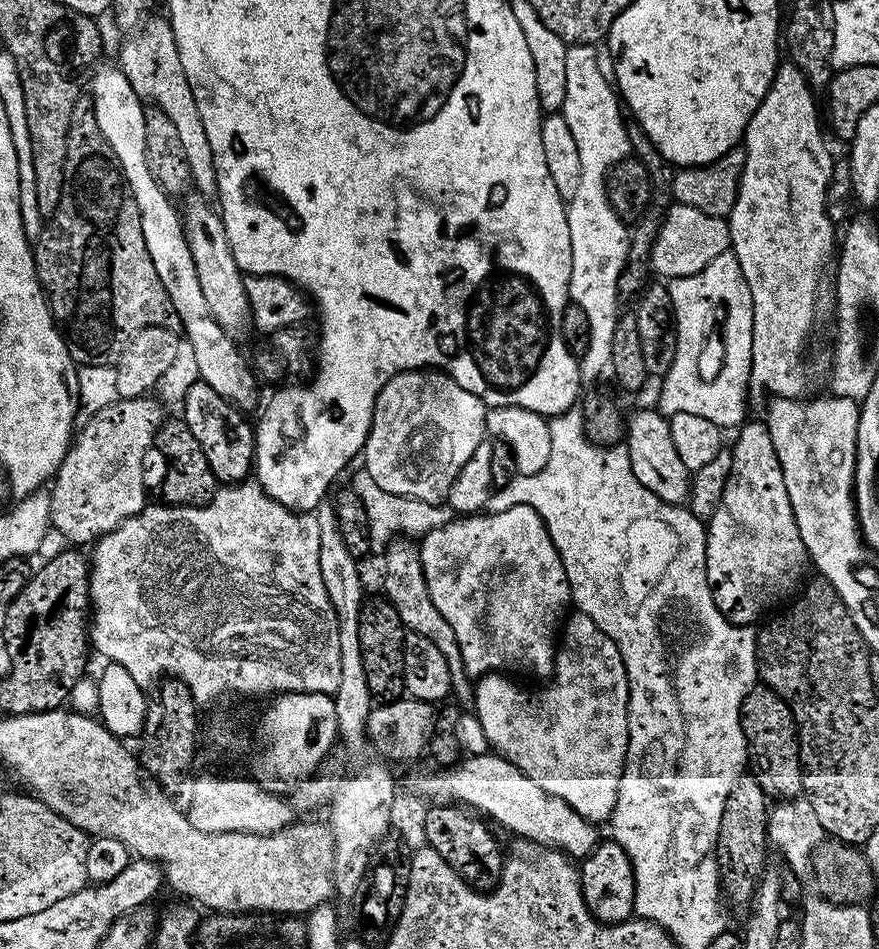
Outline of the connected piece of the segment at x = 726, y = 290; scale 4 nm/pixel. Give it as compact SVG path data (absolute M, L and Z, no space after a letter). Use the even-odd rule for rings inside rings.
M726 251L712 260L700 272L671 279L667 283L675 314L676 342L674 360L670 370L661 377L657 409L664 415L674 413L695 414L709 419L721 428L737 427L744 421L748 403L749 368L753 354L753 295L742 277L736 255ZM724 302L724 322L720 332L724 356L722 366L714 378L706 381L700 376L702 354L700 344L706 346L714 336L716 316L711 312L714 304Z

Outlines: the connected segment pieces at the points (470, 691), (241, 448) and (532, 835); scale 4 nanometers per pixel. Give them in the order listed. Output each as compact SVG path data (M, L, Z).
M396 538L382 552L384 557L384 592L383 595L398 612L401 622L408 632L416 632L422 638L430 638L434 646L438 646L442 658L446 658L446 666L452 679L451 691L456 692L460 700L471 701L474 696L474 684L460 657L458 638L454 638L454 630L446 618L442 618L438 606L434 606L434 598L430 598L430 590L426 586L426 576L422 570L420 549L411 539Z
M196 378L184 392L184 425L194 434L198 446L202 446L202 454L206 454L206 462L210 462L210 470L216 475L221 485L227 486L245 479L244 476L254 468L254 428L244 421L245 413L234 404L222 398L214 386Z
M491 751L480 756L465 755L459 762L436 771L440 772L428 772L420 777L416 786L418 795L432 800L428 802L457 802L483 814L493 825L501 824L506 831L513 832L513 837L532 840L547 848L557 848L569 858L589 856L596 848L597 825L566 806L562 798L546 794L538 782L526 778L526 774L522 774L522 770L518 770L518 766L504 756Z

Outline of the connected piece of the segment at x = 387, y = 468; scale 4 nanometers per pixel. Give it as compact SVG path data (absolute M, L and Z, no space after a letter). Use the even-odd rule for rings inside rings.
M413 370L399 372L382 390L376 399L372 425L364 443L362 468L369 472L374 482L390 494L439 504L447 501L450 486L458 478L458 470L466 466L470 454L478 442L486 439L488 408L470 390L462 390L454 378L439 370Z

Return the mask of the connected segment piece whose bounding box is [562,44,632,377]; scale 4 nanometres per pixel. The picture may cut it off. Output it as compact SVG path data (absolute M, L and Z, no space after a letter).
M574 44L566 50L566 102L562 109L562 114L566 118L566 126L570 126L570 134L574 134L574 143L578 145L578 159L582 165L578 191L574 194L574 198L567 200L566 207L570 226L570 254L572 255L568 294L571 303L577 304L583 310L588 323L588 349L579 361L580 371L585 377L596 376L600 371L608 368L610 342L612 341L612 329L610 319L608 320L608 290L610 294L608 272L617 274L623 270L630 233L625 221L620 219L619 214L612 209L608 201L608 171L620 160L629 159L632 148L627 140L626 120L620 117L622 104L618 99L617 89L606 72L606 77L604 77L596 51L597 49L591 44Z

